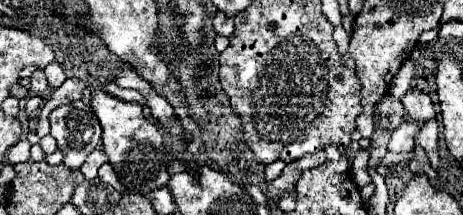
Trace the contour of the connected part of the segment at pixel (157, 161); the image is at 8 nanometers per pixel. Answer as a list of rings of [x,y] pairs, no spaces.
[[[99,88],[91,92],[91,108],[97,114],[101,128],[103,128],[103,134],[101,134],[103,150],[107,152],[107,156],[109,156],[119,180],[125,184],[125,188],[135,194],[147,194],[151,190],[167,186],[169,158],[163,148],[163,138],[161,138],[157,126],[145,120],[143,108],[135,102],[119,100]]]

